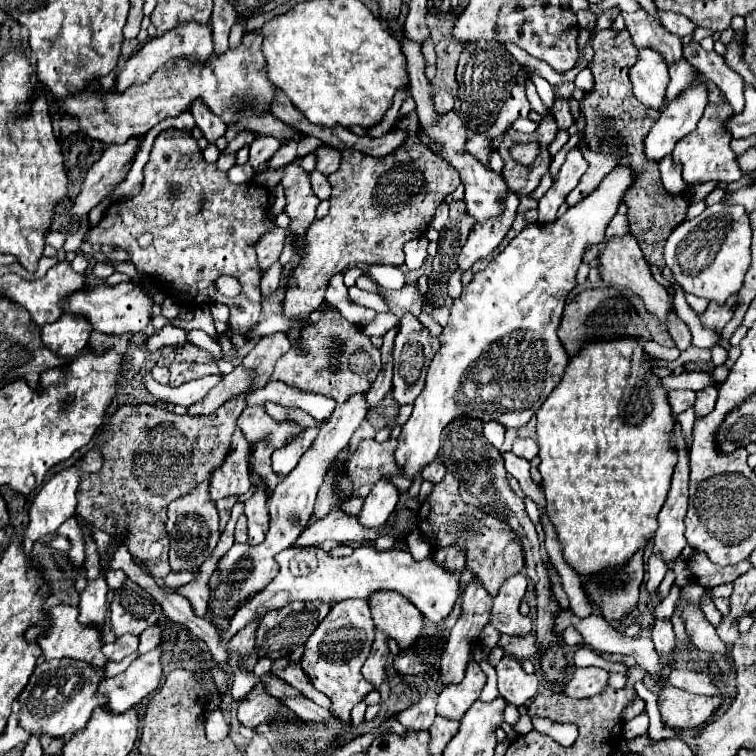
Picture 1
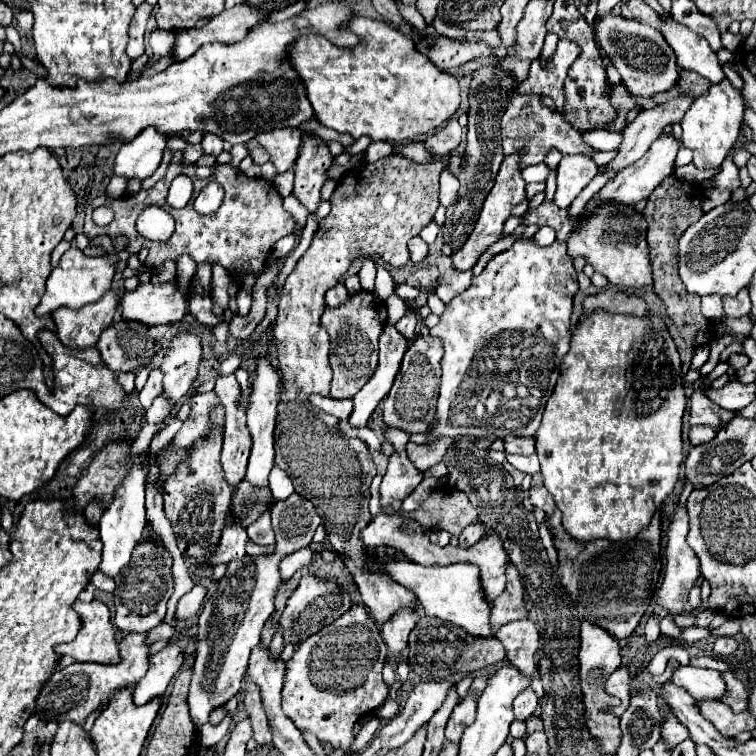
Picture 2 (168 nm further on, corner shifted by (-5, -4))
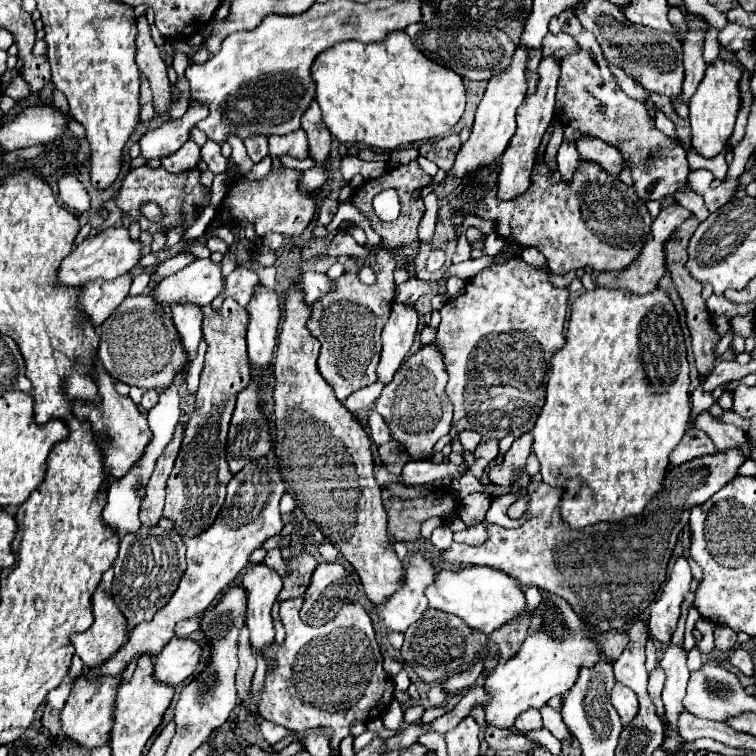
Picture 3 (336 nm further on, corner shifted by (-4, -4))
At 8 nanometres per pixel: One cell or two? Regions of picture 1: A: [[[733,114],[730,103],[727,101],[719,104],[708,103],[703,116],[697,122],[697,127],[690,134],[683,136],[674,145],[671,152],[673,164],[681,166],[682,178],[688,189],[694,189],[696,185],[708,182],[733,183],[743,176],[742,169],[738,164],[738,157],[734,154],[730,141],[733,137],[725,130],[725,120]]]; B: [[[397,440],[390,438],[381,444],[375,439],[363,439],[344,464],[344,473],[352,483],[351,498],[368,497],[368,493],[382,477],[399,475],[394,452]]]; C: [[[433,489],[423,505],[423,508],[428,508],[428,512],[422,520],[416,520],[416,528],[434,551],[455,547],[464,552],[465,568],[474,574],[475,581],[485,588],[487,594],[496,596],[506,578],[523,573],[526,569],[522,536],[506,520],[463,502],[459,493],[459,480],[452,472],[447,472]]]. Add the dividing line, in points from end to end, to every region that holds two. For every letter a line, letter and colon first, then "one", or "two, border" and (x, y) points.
A: one
B: one
C: one

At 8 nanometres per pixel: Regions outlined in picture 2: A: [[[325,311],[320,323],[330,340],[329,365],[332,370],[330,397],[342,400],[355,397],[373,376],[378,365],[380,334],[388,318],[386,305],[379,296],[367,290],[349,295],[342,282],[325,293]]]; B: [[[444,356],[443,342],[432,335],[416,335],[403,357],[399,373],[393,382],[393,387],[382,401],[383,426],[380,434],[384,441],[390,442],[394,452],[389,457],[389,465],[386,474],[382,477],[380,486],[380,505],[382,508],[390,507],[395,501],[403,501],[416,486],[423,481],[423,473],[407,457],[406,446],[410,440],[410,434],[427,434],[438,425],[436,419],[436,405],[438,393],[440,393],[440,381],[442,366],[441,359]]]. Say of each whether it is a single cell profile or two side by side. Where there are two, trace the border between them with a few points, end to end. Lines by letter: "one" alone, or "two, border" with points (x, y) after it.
A: two, border (350, 295), (337, 306), (326, 306)
B: two, border (385, 425), (398, 427), (408, 435)

